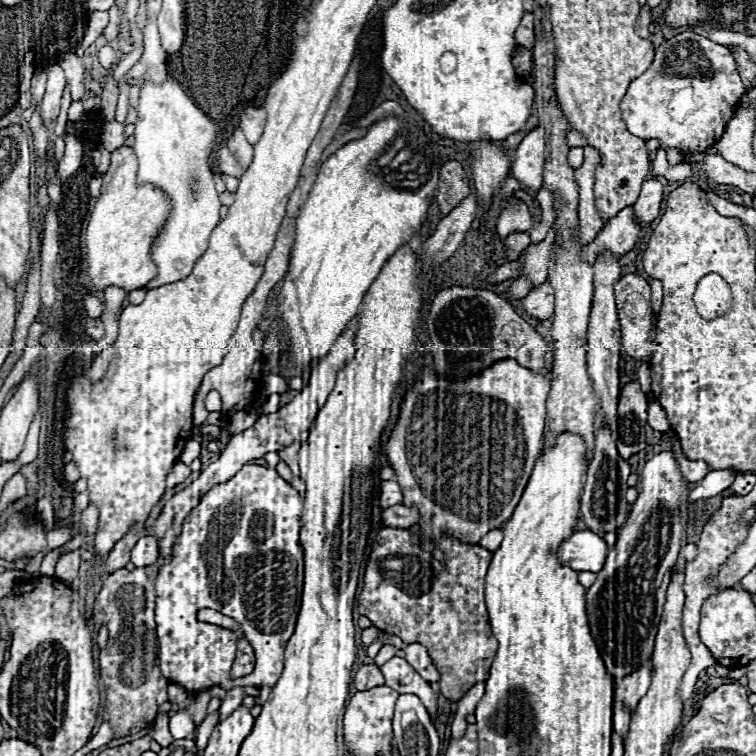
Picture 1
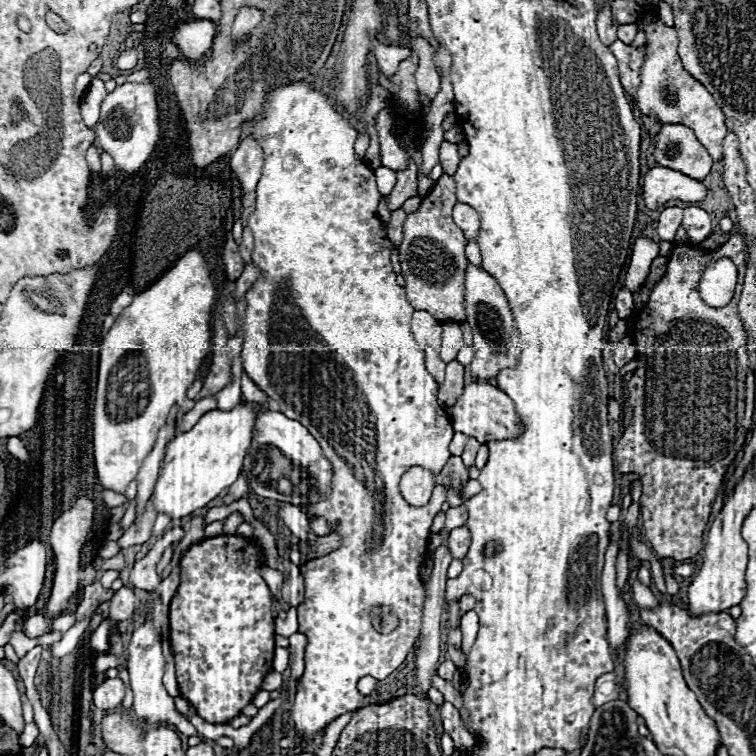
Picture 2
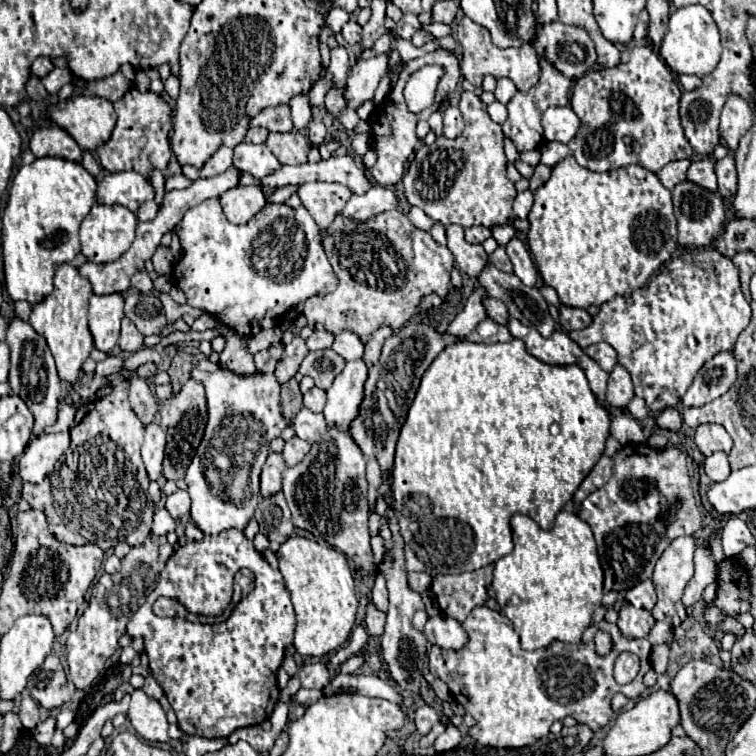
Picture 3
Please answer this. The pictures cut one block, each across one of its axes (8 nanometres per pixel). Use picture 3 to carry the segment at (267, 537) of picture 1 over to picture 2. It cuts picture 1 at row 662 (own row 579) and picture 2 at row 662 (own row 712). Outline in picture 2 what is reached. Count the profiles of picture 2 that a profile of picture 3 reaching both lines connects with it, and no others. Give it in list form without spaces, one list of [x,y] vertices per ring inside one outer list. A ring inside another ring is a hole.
[[[214,536],[192,546],[182,558],[184,578],[170,602],[170,642],[176,662],[176,678],[182,696],[196,706],[198,716],[212,724],[236,718],[260,690],[264,676],[272,670],[274,616],[270,612],[270,590],[260,576],[260,542],[240,536]]]

